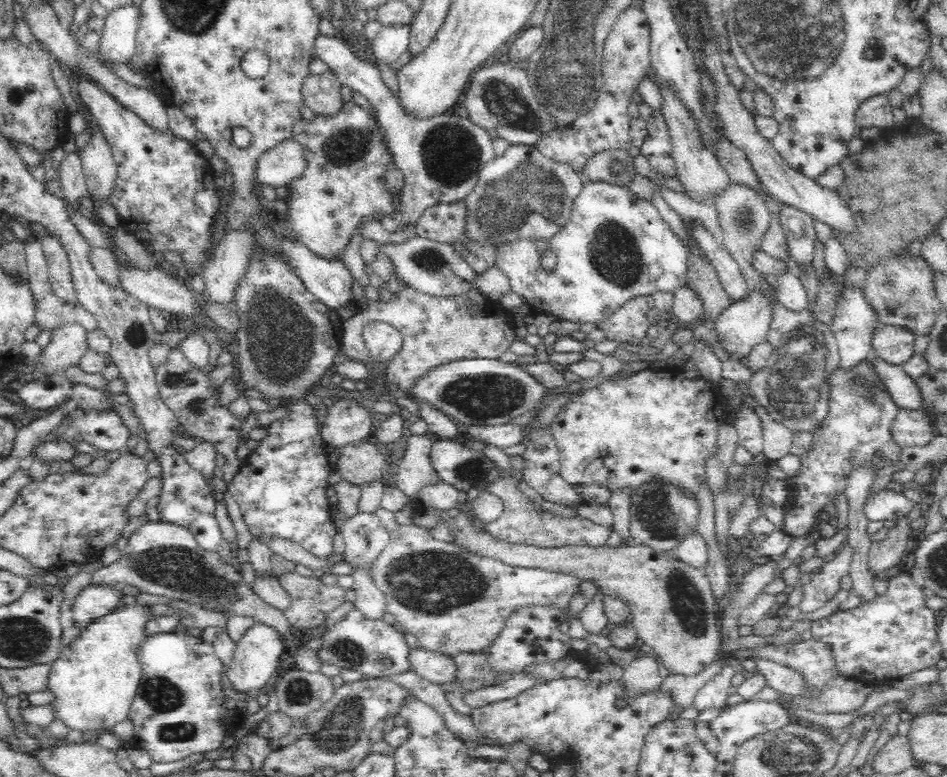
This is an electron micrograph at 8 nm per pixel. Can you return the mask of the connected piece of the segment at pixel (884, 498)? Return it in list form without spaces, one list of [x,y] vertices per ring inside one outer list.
[[[880,490],[866,499],[865,515],[868,520],[894,520],[908,516],[910,510],[917,506],[910,501],[907,494],[892,492],[892,490]]]

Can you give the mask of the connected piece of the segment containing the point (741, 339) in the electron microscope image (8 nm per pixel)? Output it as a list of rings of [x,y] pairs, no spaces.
[[[751,290],[748,300],[733,302],[718,316],[713,327],[730,359],[740,361],[750,355],[754,346],[765,342],[770,322],[771,306],[759,292]]]

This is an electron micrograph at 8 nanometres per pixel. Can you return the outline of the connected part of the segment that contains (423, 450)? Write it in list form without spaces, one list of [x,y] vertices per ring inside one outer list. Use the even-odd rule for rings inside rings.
[[[429,433],[419,436],[411,434],[407,440],[404,456],[396,466],[395,478],[397,487],[408,498],[437,476],[429,457],[433,441],[434,437]]]

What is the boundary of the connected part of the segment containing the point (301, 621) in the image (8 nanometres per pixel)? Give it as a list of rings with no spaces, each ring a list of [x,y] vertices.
[[[295,570],[282,572],[278,577],[290,599],[282,613],[292,627],[317,628],[332,610],[345,602],[345,589],[338,584],[327,586],[316,576],[303,576]]]

